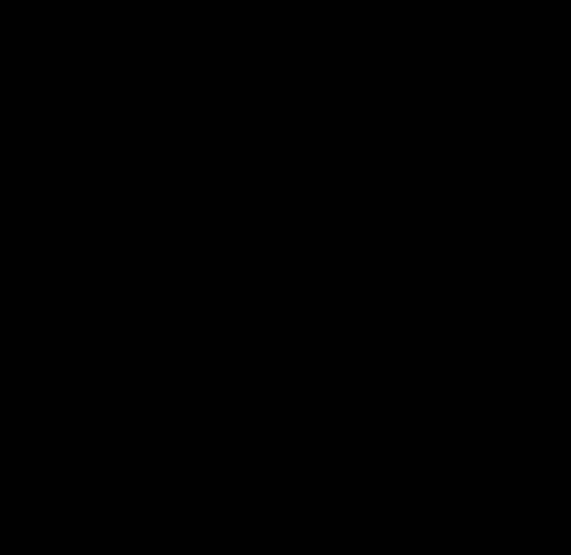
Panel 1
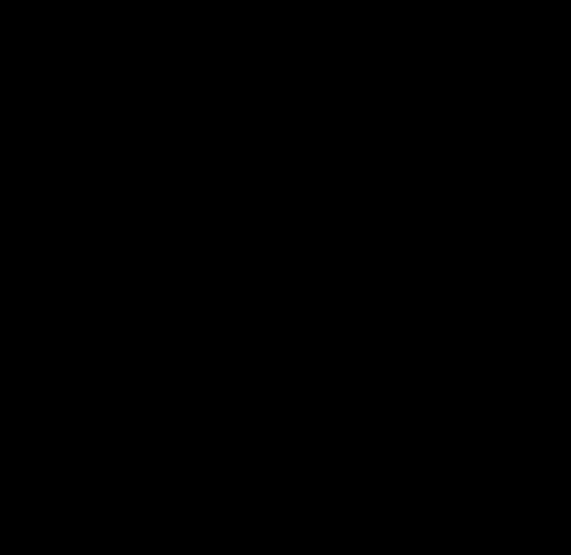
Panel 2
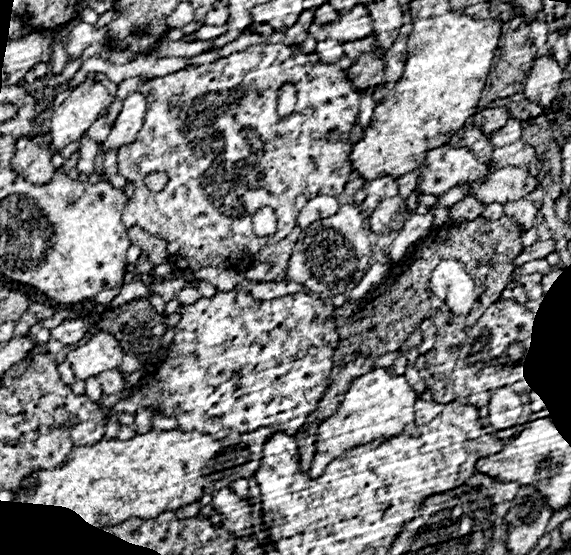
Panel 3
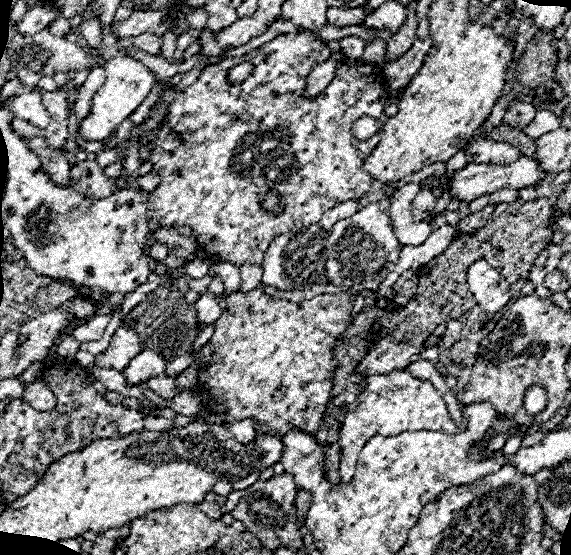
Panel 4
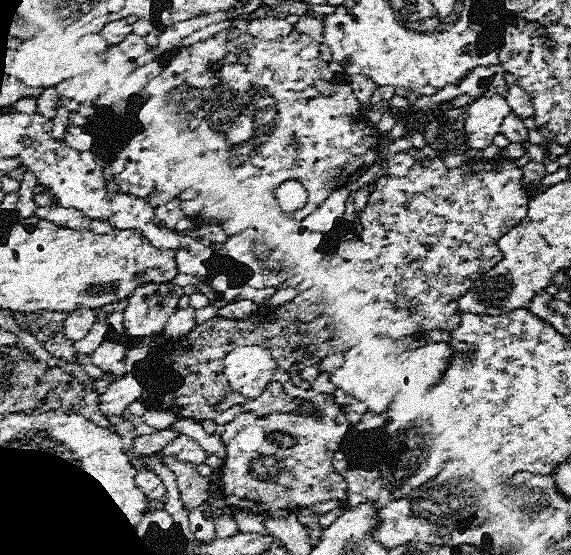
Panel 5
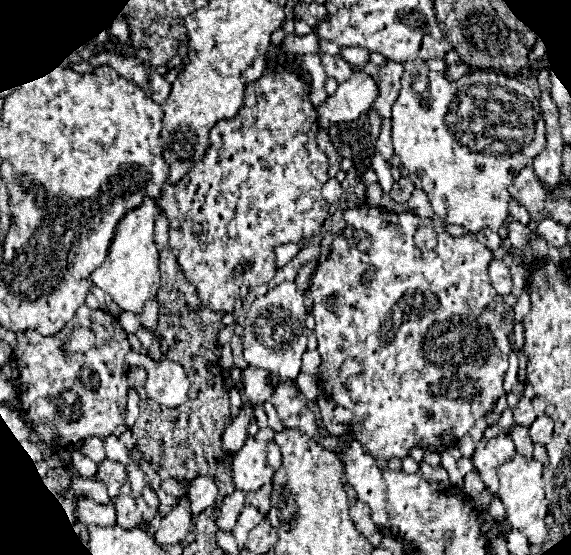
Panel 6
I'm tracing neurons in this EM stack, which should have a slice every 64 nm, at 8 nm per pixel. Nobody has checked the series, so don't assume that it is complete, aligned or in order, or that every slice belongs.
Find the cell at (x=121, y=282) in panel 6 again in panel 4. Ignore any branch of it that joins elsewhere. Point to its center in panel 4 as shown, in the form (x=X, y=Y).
(x=392, y=404)

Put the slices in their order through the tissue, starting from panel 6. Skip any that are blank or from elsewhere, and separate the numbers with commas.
6, 5, 3, 4

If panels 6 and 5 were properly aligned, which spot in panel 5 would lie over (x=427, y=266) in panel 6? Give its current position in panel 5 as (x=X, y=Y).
(x=300, y=97)

